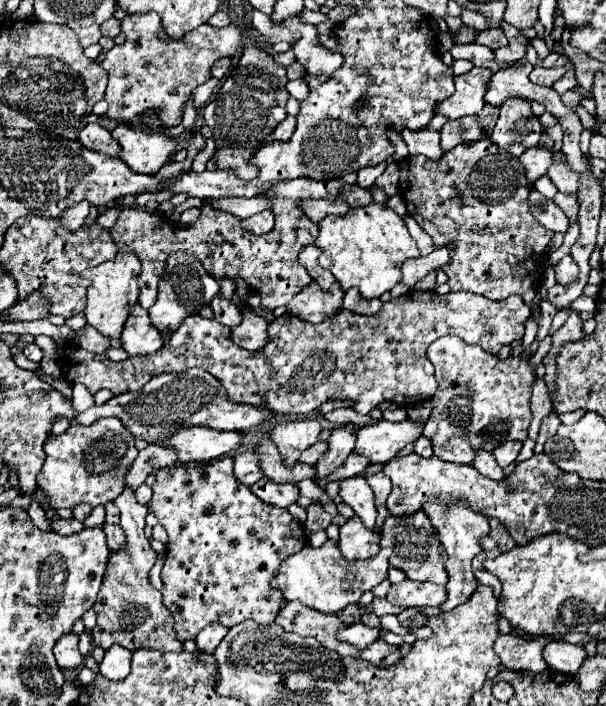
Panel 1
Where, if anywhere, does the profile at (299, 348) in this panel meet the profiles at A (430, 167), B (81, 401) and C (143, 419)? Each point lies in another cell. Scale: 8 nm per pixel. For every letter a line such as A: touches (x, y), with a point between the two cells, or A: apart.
A: touches (496, 299)
B: touches (85, 387)
C: touches (213, 377)

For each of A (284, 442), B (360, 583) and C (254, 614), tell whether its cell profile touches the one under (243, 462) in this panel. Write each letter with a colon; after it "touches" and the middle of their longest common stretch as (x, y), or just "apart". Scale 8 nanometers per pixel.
A: apart
B: apart
C: touches (235, 474)

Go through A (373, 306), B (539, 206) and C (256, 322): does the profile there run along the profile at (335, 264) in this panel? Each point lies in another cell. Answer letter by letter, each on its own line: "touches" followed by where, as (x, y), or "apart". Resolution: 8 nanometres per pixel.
A: touches (361, 294)
B: apart
C: apart

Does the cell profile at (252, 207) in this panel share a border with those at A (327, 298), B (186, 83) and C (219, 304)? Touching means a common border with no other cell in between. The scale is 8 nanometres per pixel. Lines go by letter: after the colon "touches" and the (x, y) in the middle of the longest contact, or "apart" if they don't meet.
A: apart
B: apart
C: apart

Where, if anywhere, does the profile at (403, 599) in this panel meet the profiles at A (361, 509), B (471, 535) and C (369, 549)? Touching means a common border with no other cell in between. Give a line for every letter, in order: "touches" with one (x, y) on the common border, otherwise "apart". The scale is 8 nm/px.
A: apart
B: touches (446, 595)
C: apart

